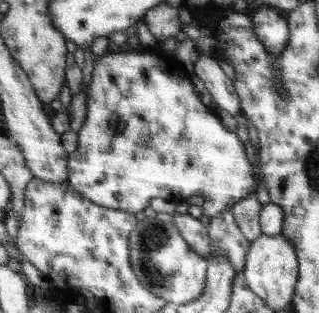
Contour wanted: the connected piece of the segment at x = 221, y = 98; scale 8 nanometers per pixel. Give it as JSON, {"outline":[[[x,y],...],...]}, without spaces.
{"outline":[[[200,53],[195,59],[194,74],[205,84],[211,94],[214,109],[222,115],[230,116],[242,113],[240,99],[234,88],[234,82],[223,72],[216,56]]]}

